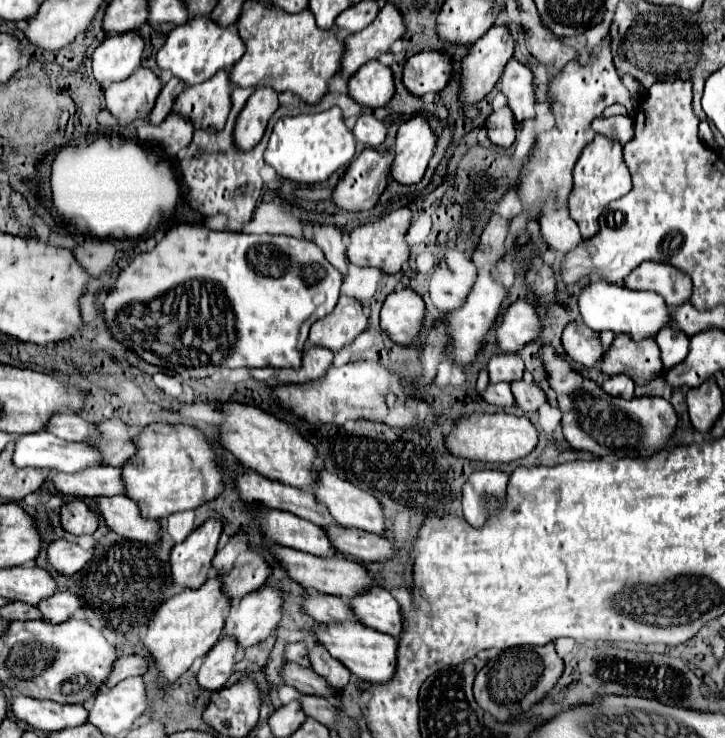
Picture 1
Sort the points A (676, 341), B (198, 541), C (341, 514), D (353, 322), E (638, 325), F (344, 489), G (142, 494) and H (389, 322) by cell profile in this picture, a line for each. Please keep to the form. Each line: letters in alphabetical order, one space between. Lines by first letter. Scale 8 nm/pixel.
A
B
C F
D
E
G
H

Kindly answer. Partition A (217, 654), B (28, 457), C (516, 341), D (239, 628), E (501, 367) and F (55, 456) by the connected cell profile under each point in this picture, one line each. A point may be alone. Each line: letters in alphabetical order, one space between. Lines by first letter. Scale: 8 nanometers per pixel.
A
B F
C
D
E

